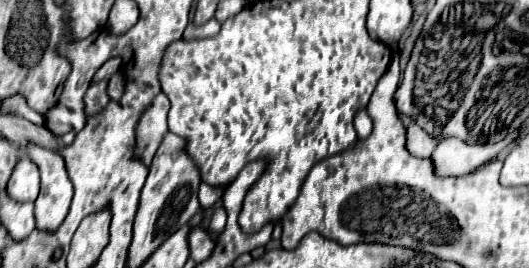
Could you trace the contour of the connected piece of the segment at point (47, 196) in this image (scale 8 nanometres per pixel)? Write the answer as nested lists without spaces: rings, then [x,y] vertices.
[[[35,144],[27,148],[27,156],[41,170],[41,192],[35,200],[37,230],[57,232],[59,224],[63,224],[67,216],[67,208],[73,196],[73,186],[65,170],[65,160],[61,158],[61,154]]]

